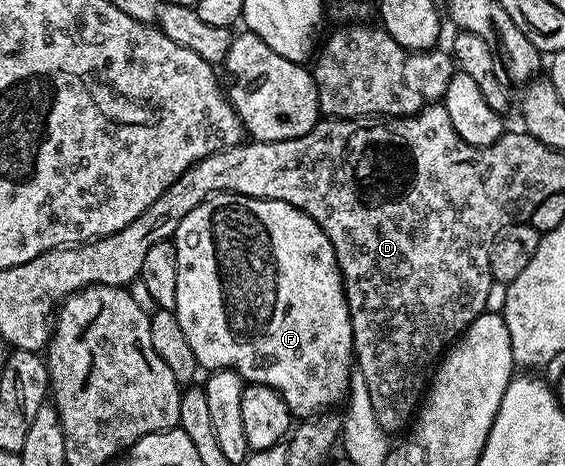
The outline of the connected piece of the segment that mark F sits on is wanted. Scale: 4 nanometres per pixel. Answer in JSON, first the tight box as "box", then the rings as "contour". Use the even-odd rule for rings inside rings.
{"box":[174,193,354,419],"contour":[[[216,193],[213,197],[198,203],[198,207],[194,207],[194,211],[190,211],[190,215],[186,215],[182,223],[178,223],[174,244],[178,259],[178,299],[174,312],[182,332],[190,342],[190,348],[194,351],[196,364],[201,370],[232,369],[238,376],[244,378],[247,384],[265,385],[278,391],[278,395],[282,395],[286,407],[296,419],[315,417],[317,413],[329,407],[336,407],[339,401],[341,404],[347,398],[350,382],[353,380],[351,377],[354,377],[354,354],[344,280],[330,239],[326,239],[322,227],[318,227],[318,223],[314,223],[310,215],[298,211],[290,203],[243,197],[237,193]]]}

